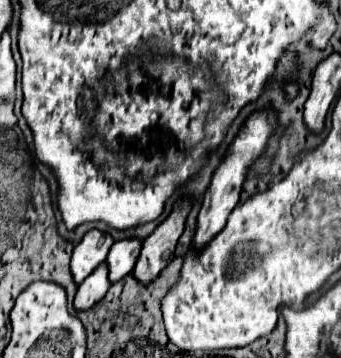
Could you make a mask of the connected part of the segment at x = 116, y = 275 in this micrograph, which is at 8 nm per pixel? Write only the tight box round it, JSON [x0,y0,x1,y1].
[107,240,141,284]

